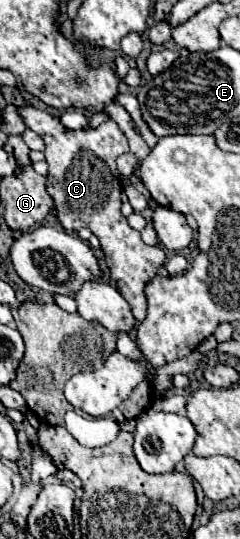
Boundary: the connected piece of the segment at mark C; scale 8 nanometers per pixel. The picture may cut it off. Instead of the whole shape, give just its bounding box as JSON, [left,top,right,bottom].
[19,107,165,321]

